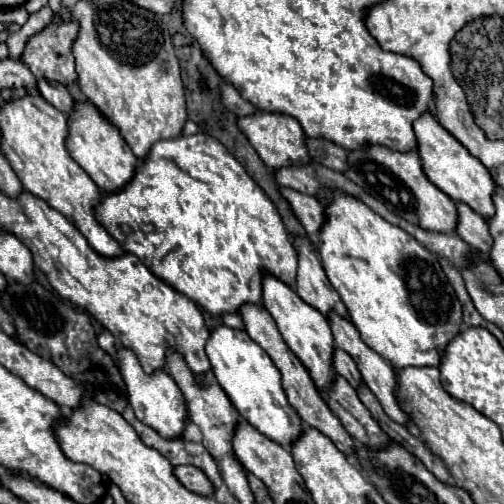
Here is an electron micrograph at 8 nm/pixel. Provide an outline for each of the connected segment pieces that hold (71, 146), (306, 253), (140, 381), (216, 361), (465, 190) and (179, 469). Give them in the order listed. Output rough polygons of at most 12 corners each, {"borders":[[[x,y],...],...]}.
{"borders":[[[74,102],[66,150],[104,192],[138,158],[92,102]],[[294,236],[298,276],[294,290],[324,316],[348,318],[346,306],[328,282],[312,242]],[[126,346],[116,364],[136,418],[180,438],[184,396],[166,370],[146,374]],[[212,328],[206,354],[244,420],[282,446],[302,424],[280,372],[244,330]],[[432,112],[414,124],[428,180],[482,216],[496,184]],[[176,466],[174,476],[196,494],[212,496],[212,484],[196,466]]]}

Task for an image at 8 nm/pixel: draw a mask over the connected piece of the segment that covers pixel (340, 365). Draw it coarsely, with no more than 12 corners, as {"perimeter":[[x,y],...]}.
{"perimeter":[[334,348],[334,372],[358,388],[362,376],[350,354]]}

